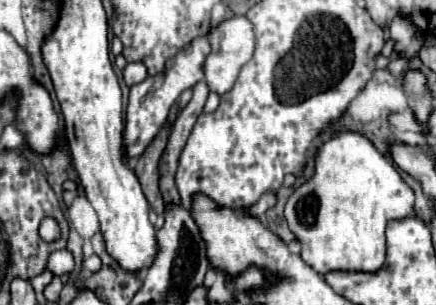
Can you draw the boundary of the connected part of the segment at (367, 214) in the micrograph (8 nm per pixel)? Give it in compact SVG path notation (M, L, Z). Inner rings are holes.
M339 133L317 155L315 175L297 187L285 205L289 229L301 243L301 259L319 275L329 271L375 273L385 263L387 219L413 213L415 195L391 161L359 133Z

